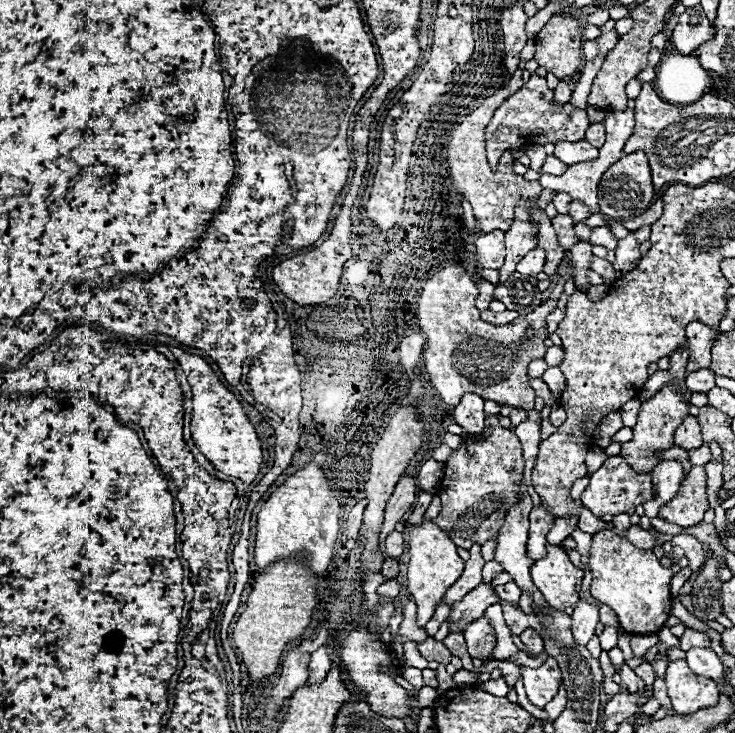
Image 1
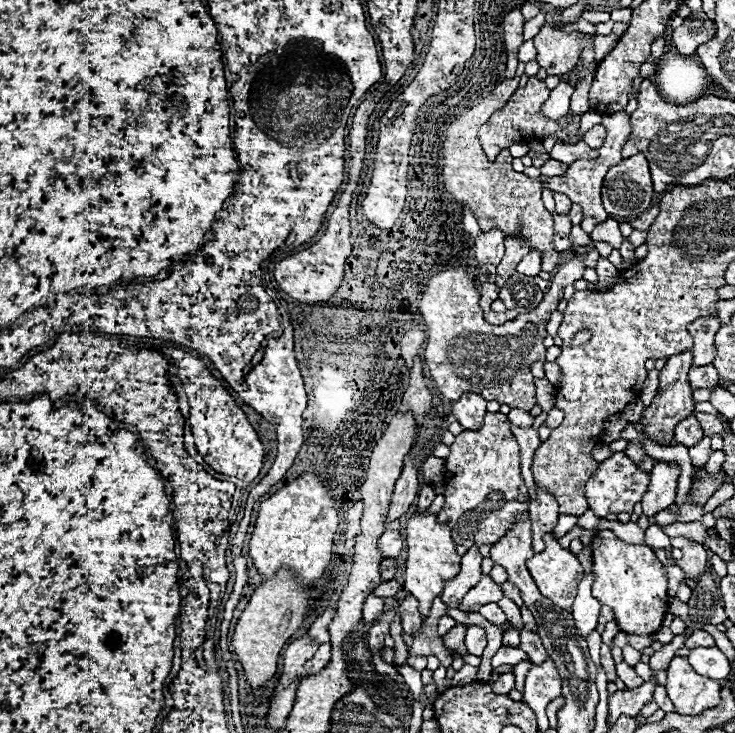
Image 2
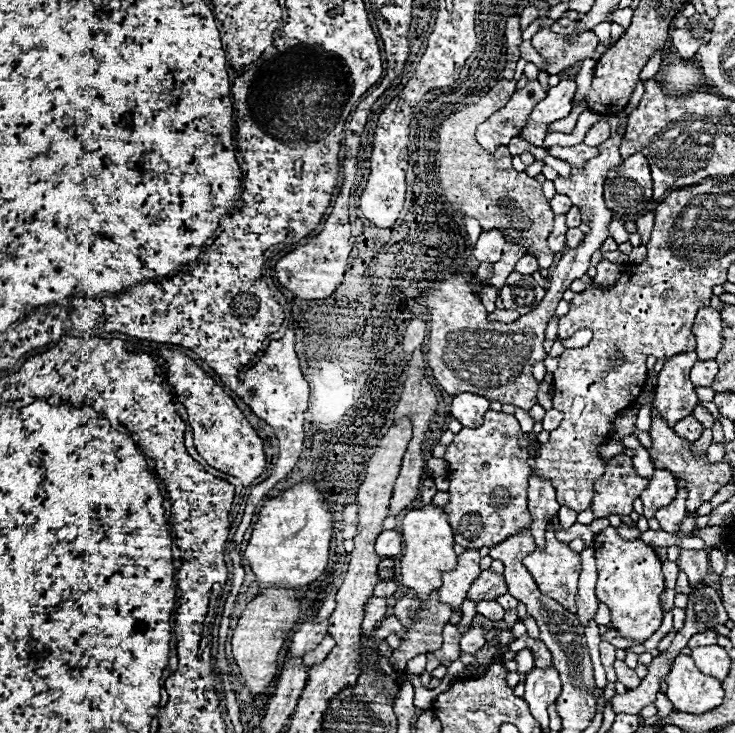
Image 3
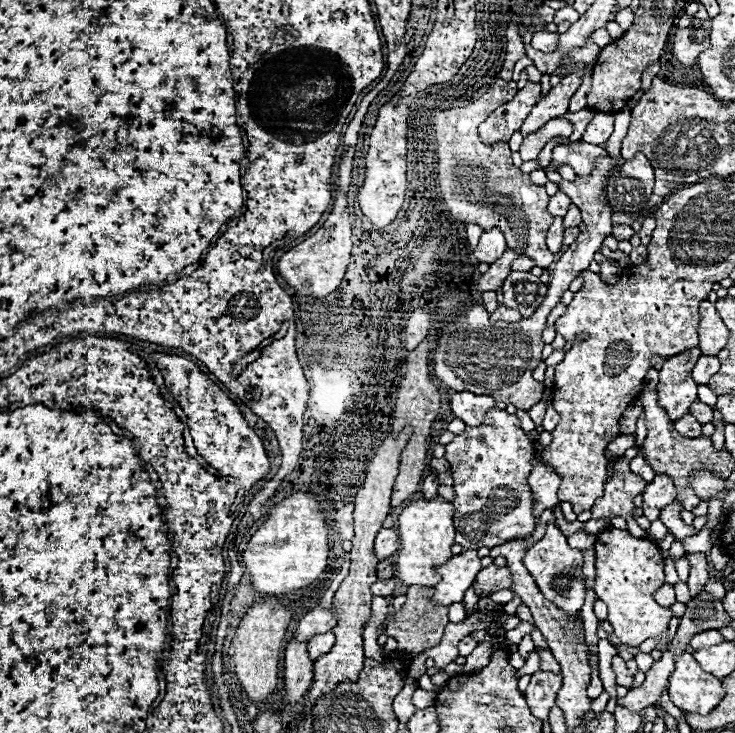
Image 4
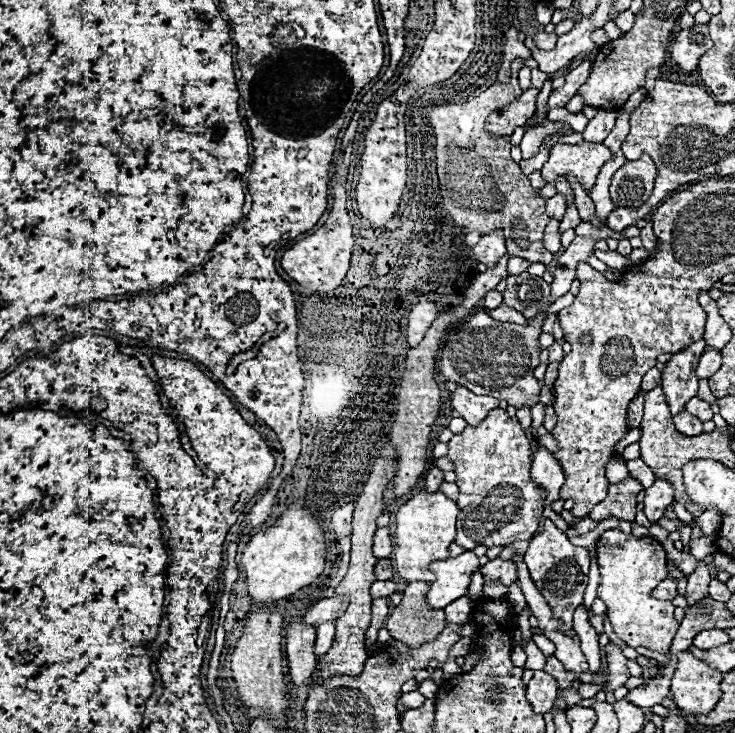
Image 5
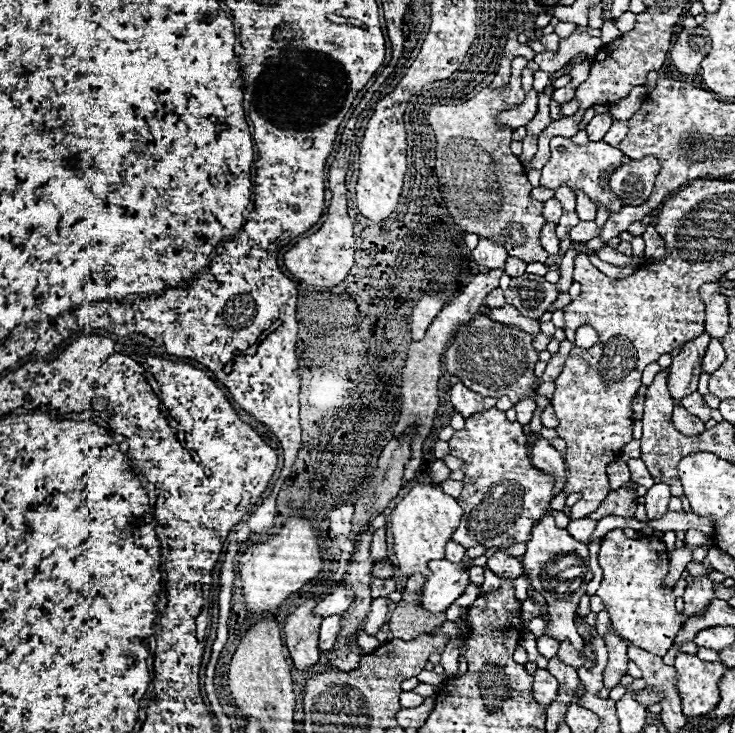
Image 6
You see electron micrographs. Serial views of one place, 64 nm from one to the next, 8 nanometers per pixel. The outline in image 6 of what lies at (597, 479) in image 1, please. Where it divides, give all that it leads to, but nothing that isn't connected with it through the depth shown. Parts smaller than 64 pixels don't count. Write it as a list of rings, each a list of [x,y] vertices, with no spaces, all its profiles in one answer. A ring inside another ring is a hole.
[[[628,482],[618,490],[612,490],[606,500],[594,510],[588,518],[592,520],[602,520],[606,516],[622,516],[622,518],[634,518],[636,512],[636,482]]]

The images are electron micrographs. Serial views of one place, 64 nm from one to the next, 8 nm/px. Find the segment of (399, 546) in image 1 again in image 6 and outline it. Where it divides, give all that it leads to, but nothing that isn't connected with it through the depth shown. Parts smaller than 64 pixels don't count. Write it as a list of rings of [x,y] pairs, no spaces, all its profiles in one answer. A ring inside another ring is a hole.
[[[386,529],[374,530],[372,536],[372,560],[382,560],[388,556],[388,546],[386,541]]]

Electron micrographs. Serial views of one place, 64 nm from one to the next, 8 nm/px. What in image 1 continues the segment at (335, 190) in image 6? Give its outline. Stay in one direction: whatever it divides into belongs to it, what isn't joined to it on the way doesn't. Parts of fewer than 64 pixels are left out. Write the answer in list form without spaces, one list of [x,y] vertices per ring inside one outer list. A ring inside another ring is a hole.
[[[356,172],[354,176],[354,182],[352,186],[348,188],[348,194],[344,198],[344,204],[342,204],[342,210],[338,214],[338,218],[334,220],[334,228],[332,228],[332,234],[330,238],[314,248],[312,252],[308,254],[300,254],[300,256],[294,256],[290,260],[284,260],[282,264],[278,264],[274,270],[272,270],[272,276],[274,276],[274,282],[280,286],[280,290],[292,300],[296,302],[298,306],[318,306],[318,304],[324,304],[328,302],[336,290],[338,290],[338,282],[340,282],[340,274],[342,274],[342,266],[344,262],[350,258],[350,235],[351,235],[351,210],[352,204],[358,196],[358,190],[362,186],[362,174]]]

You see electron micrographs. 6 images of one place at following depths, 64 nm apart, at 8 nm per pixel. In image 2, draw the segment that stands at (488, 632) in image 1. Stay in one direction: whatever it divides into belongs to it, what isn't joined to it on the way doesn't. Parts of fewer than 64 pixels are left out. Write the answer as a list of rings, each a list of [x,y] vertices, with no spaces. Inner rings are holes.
[[[470,624],[468,630],[466,630],[466,640],[464,640],[464,642],[466,642],[466,648],[468,648],[470,654],[482,656],[484,648],[486,648],[486,644],[488,644],[484,628],[478,626],[478,624]]]

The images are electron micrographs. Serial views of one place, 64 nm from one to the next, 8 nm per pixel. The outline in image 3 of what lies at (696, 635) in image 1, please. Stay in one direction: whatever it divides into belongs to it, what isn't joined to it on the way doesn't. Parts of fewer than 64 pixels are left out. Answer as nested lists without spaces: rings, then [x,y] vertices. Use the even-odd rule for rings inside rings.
[[[706,630],[706,632],[700,632],[700,634],[694,634],[690,640],[688,640],[688,648],[696,648],[699,646],[712,646],[716,644],[716,634]]]

